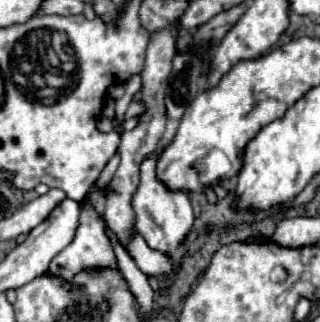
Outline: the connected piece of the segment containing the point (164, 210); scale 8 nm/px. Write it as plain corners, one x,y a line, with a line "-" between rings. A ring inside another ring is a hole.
159,151
143,159
143,165
139,167
141,181
139,181
139,189
135,191
135,197
131,197
131,209
135,209
137,233
147,241
147,245
151,245
151,249
167,253
173,251
187,237
195,215
191,209
189,195
185,191
171,193
171,189
167,189
167,185
163,185
163,181
155,177
155,161
159,161

